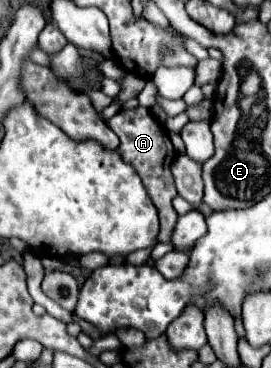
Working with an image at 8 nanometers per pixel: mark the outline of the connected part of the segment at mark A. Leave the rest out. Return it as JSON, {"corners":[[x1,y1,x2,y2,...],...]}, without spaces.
{"corners":[[137,106,131,110,119,110,113,118,105,120,107,126,119,136,121,144,121,156,125,162,129,162,131,166,135,166,137,174,141,176,157,212,159,212,159,220,161,220,161,232,159,232,159,242,171,242,171,234,173,234,173,226,177,224,177,212,173,208,173,198,177,196,175,192,175,184,173,184,173,176,169,166,175,160,175,148,167,136,167,130,153,118,149,108]]}

